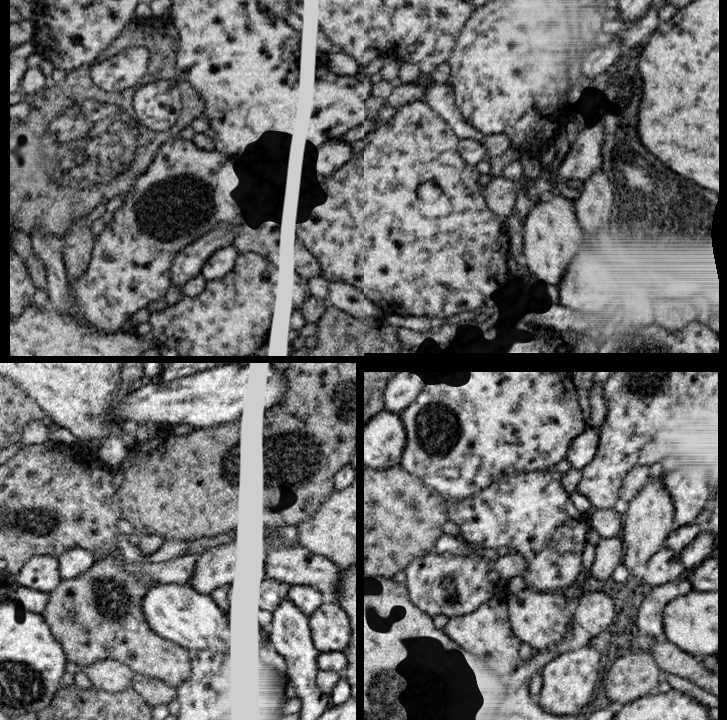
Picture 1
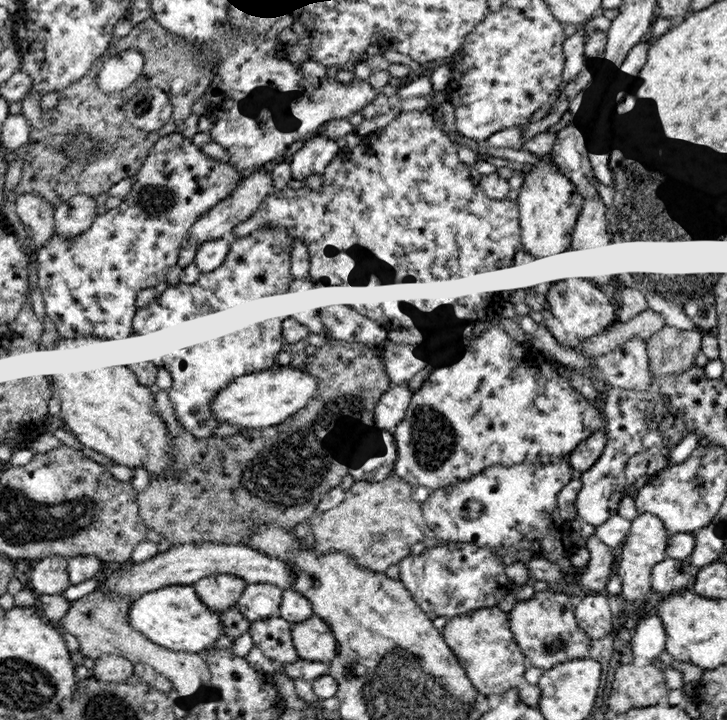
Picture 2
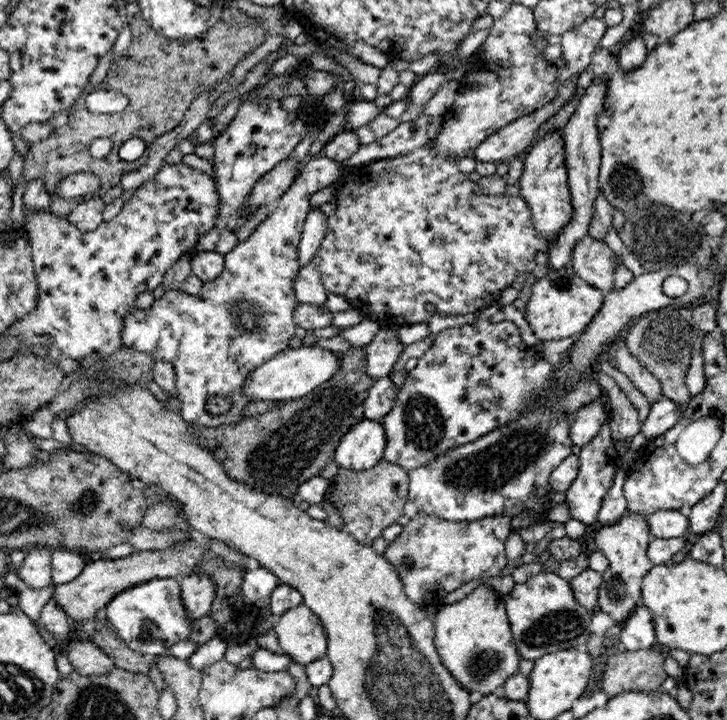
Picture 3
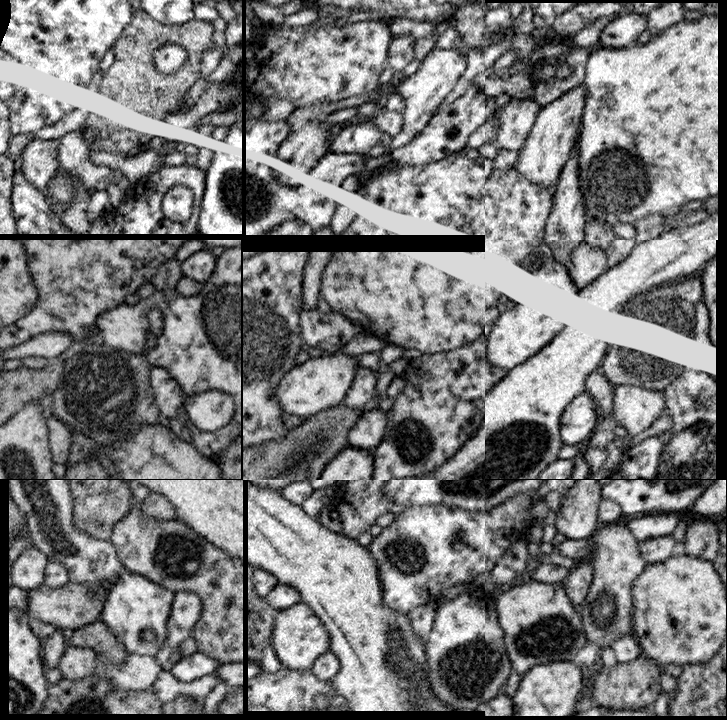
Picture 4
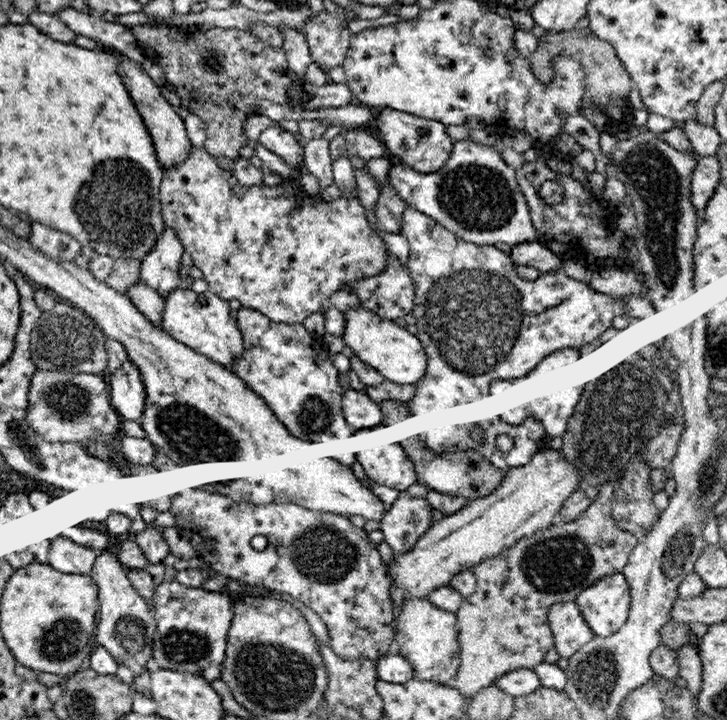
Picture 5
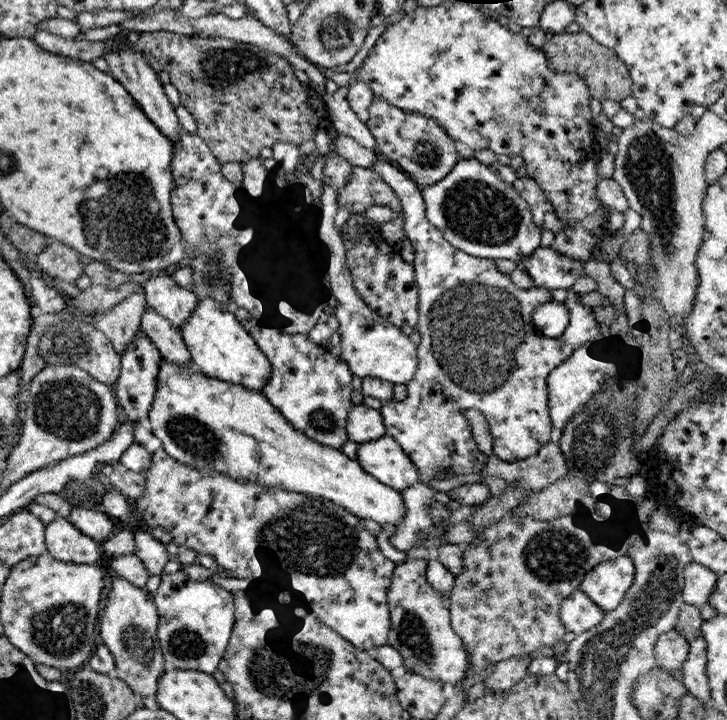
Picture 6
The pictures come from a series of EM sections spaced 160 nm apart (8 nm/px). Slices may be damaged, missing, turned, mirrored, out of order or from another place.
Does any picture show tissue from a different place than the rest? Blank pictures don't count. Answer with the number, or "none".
none

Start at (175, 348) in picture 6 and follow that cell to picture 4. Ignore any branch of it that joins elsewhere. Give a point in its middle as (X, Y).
(586, 264)

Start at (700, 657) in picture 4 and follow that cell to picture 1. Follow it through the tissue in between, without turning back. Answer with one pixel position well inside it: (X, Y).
(703, 623)

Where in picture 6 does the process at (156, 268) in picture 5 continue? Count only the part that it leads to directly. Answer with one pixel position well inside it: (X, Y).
(161, 295)

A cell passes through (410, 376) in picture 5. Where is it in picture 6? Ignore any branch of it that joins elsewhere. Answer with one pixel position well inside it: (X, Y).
(370, 348)

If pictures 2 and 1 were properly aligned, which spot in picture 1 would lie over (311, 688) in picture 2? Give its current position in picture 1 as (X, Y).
(312, 682)

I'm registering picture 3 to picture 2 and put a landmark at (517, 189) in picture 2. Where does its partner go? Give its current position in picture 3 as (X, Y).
(518, 195)

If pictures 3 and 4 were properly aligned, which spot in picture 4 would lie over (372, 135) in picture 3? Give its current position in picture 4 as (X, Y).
(379, 122)

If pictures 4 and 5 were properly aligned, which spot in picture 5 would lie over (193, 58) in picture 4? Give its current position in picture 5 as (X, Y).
(533, 65)

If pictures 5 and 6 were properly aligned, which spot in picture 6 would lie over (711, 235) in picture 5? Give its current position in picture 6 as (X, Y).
(713, 240)

